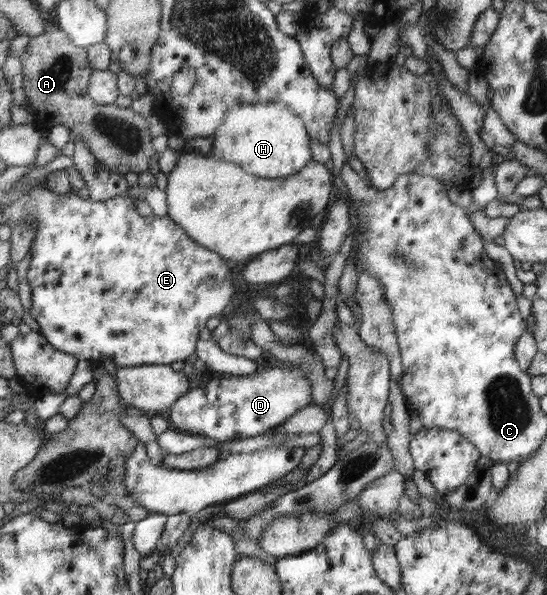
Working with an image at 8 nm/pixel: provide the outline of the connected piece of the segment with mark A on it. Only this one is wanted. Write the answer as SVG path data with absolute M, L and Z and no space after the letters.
M47 20L45 33L31 38L20 58L25 78L22 105L33 116L35 125L43 131L54 125L66 125L71 131L71 139L85 141L109 172L125 175L128 171L137 174L148 171L149 161L156 151L147 121L131 107L99 105L94 101L88 91L94 69L87 48L75 46L59 25Z

